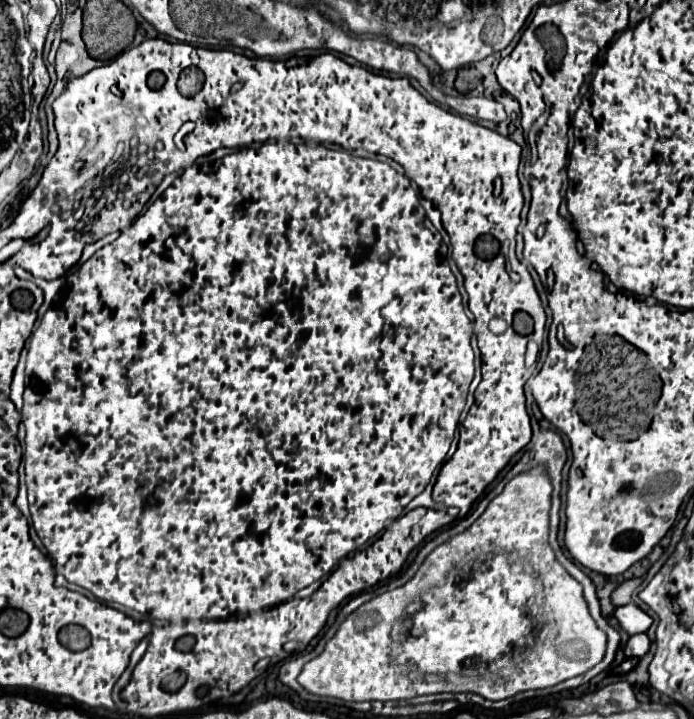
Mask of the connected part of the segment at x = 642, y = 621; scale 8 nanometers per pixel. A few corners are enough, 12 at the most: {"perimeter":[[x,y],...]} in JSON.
{"perimeter":[[635,603],[615,609],[629,635],[645,633],[653,619]]}

